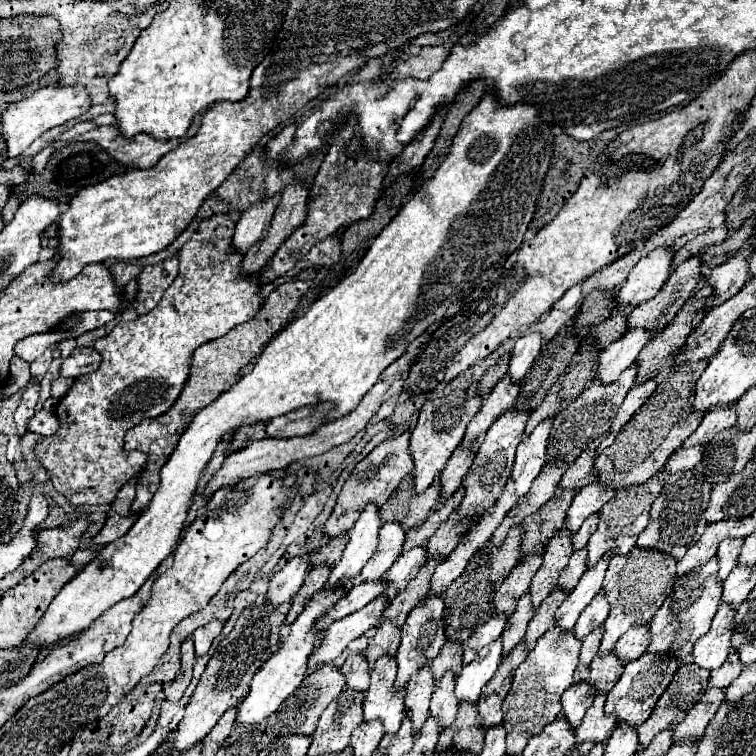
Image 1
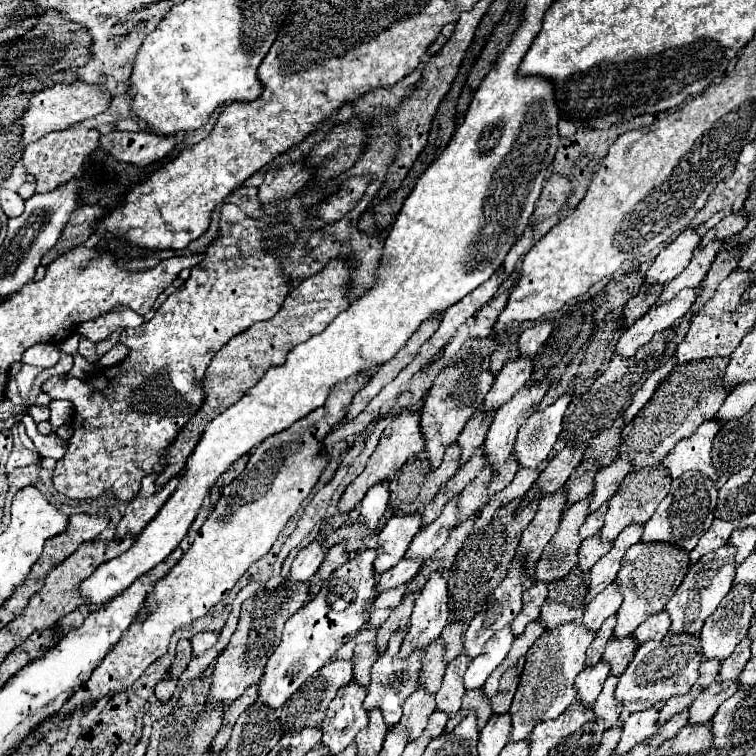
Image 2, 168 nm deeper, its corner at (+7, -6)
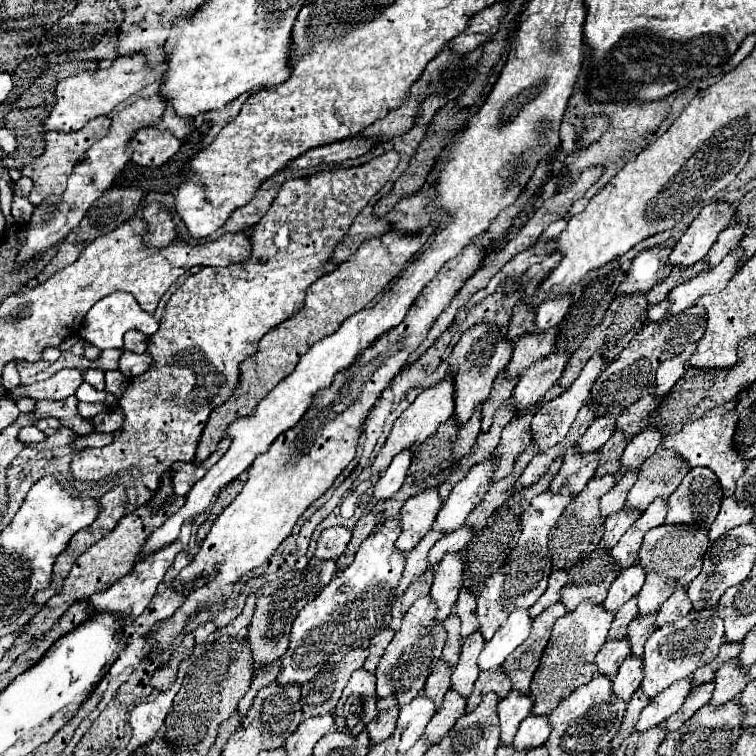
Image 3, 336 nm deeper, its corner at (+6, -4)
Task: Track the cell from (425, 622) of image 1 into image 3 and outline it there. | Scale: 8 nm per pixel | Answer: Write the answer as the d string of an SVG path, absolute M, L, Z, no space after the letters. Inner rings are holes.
M448 552L436 566L436 576L430 596L438 602L438 612L436 612L438 622L446 620L446 616L452 612L452 606L462 588L462 572L464 572L464 562L456 552Z

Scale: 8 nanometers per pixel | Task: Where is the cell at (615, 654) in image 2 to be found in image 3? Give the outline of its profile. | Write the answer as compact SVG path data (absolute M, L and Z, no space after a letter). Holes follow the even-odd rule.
M656 612L652 614L646 614L646 618L638 616L630 622L630 628L626 632L626 636L630 638L630 644L632 644L632 654L640 654L644 652L644 644L648 640L648 636L656 630Z

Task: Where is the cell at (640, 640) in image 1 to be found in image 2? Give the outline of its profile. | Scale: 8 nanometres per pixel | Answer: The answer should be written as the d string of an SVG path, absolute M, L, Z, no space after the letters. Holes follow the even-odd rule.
M657 612L653 616L649 616L631 636L635 640L637 646L649 642L649 640L661 640L665 636L665 630L669 628L669 616L663 612Z

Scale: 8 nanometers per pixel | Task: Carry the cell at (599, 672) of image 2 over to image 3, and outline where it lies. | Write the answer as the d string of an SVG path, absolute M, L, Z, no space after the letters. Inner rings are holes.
M628 638L608 640L608 642L602 646L602 650L598 652L598 656L596 656L598 674L614 676L626 656L630 656L630 642L628 642Z

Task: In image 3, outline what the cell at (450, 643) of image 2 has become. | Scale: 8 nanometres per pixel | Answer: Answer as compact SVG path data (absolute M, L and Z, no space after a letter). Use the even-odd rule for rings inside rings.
M468 588L460 590L458 602L456 602L456 614L462 620L462 636L466 638L478 628L478 618L476 618L476 598Z

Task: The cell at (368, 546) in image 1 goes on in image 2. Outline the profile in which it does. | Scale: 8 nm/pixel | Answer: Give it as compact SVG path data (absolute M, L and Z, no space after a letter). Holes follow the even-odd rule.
M381 482L375 484L363 498L361 502L361 518L363 518L363 526L367 530L377 530L379 520L387 508L389 502L389 482Z

